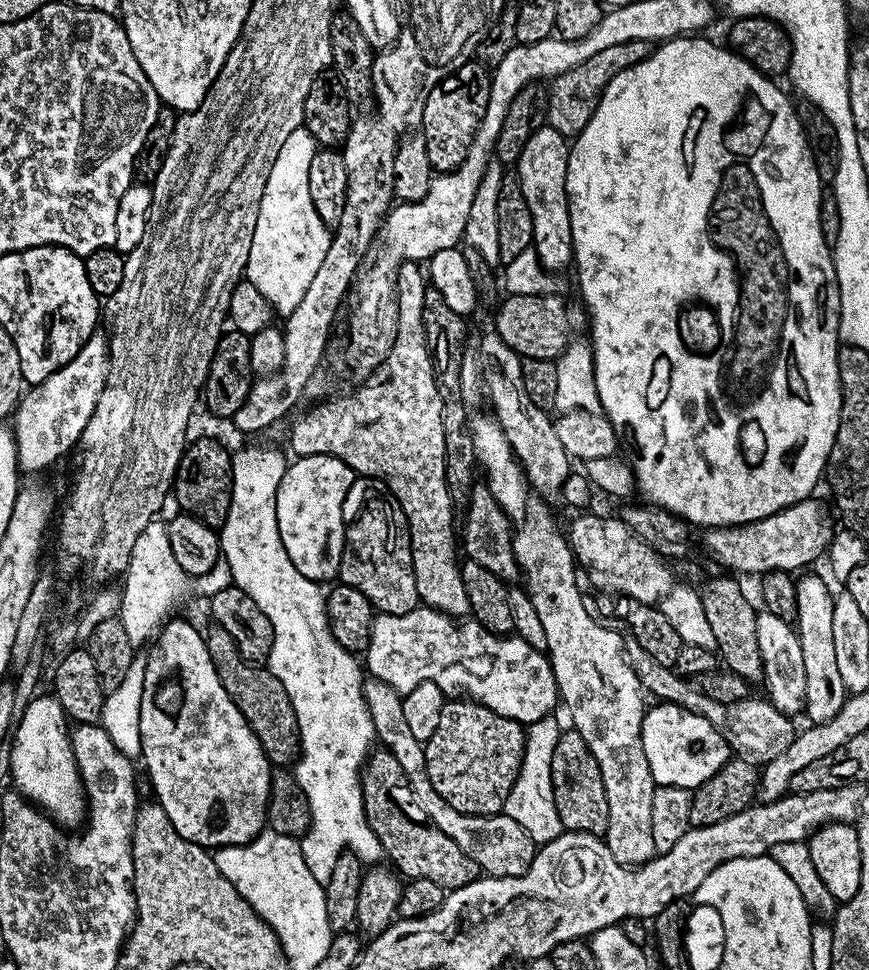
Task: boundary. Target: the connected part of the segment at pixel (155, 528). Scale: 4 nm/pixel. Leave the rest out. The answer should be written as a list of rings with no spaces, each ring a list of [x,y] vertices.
[[[160,518],[148,523],[134,542],[134,549],[131,550],[122,579],[124,586],[122,585],[120,590],[118,619],[125,627],[126,635],[129,636],[134,648],[140,648],[149,637],[150,640],[157,633],[170,610],[194,598],[210,600],[219,590],[228,589],[233,585],[230,564],[223,556],[206,574],[198,576],[186,574],[186,570],[178,565],[178,560],[170,547],[167,523]]]

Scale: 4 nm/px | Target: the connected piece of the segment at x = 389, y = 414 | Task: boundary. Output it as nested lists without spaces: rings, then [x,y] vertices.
[[[405,262],[396,275],[396,301],[398,302],[398,338],[390,354],[377,366],[376,371],[363,381],[353,396],[332,400],[309,410],[296,420],[292,428],[292,456],[333,455],[361,477],[373,476],[385,484],[387,491],[402,506],[412,535],[412,561],[414,582],[418,586],[421,605],[435,612],[445,612],[453,618],[464,618],[472,611],[462,586],[458,556],[458,528],[452,525],[454,505],[446,486],[444,469],[444,403],[434,382],[430,332],[424,327],[424,299],[430,296],[426,287],[426,272],[419,263]]]

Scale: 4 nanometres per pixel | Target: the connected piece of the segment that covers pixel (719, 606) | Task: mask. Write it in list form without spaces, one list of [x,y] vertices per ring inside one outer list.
[[[732,574],[724,575],[728,576],[716,576],[713,580],[706,581],[704,588],[699,589],[702,610],[706,610],[710,630],[714,630],[715,651],[727,671],[738,674],[749,684],[759,683],[764,677],[764,667],[762,656],[759,654],[757,627],[755,626],[758,612],[756,608],[752,609],[752,604],[748,601],[743,586],[736,581],[739,579]]]

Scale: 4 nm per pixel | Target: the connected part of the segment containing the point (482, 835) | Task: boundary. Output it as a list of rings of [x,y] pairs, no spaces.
[[[369,675],[364,682],[364,700],[368,703],[368,713],[374,722],[376,740],[398,760],[402,770],[408,775],[409,788],[414,800],[428,815],[429,821],[446,834],[477,863],[479,871],[489,876],[521,876],[526,874],[530,862],[536,857],[537,844],[530,834],[514,822],[514,818],[503,814],[495,816],[464,816],[450,802],[446,802],[434,790],[426,770],[426,754],[424,744],[414,734],[406,723],[406,714],[402,714],[404,705],[401,693],[395,692],[386,682],[374,675]]]

